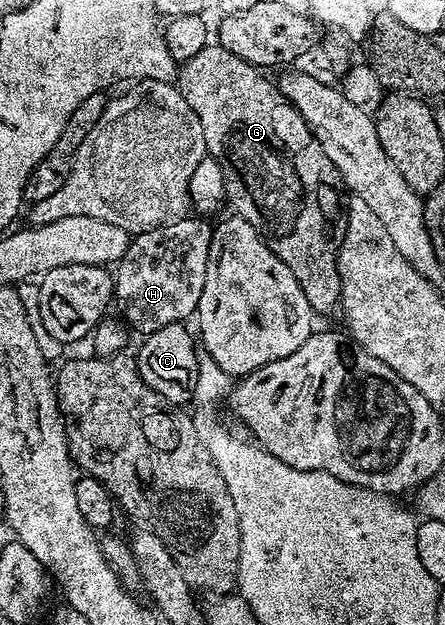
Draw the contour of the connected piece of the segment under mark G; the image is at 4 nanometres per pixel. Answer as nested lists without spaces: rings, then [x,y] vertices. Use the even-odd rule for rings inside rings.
[[[210,44],[203,48],[203,52],[195,52],[195,56],[191,56],[191,60],[180,63],[175,85],[180,90],[183,100],[187,100],[187,104],[191,104],[191,112],[195,112],[195,116],[199,116],[199,124],[203,124],[203,140],[208,157],[216,161],[219,168],[222,169],[225,197],[228,205],[231,204],[237,209],[234,210],[236,217],[247,220],[255,228],[255,232],[261,234],[261,238],[271,248],[271,252],[275,252],[275,256],[279,256],[279,260],[283,260],[283,264],[287,264],[287,268],[291,268],[291,273],[294,274],[295,280],[299,280],[299,288],[303,288],[314,315],[329,314],[332,310],[338,309],[341,301],[341,277],[337,271],[337,253],[345,235],[345,223],[341,219],[343,198],[341,202],[341,194],[337,189],[342,189],[343,179],[341,173],[335,168],[335,164],[331,164],[331,160],[327,160],[327,152],[323,152],[319,140],[315,140],[315,136],[309,131],[309,125],[303,120],[301,113],[281,95],[280,89],[274,83],[272,86],[261,74],[264,73],[258,67],[239,60],[239,56],[235,56],[235,52],[227,52],[227,48]]]

